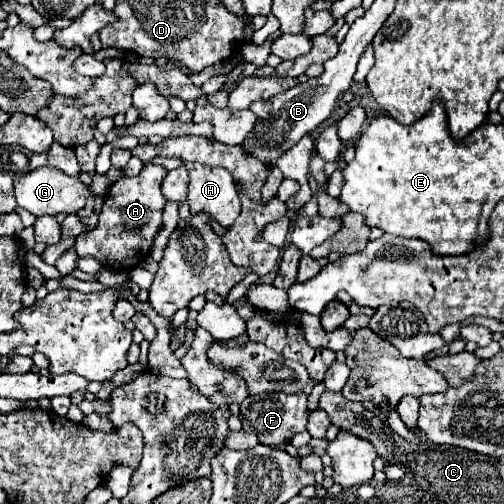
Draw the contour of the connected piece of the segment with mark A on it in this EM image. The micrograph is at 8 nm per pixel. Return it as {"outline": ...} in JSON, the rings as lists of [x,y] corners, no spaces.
{"outline":[[[145,164],[143,170],[127,178],[123,176],[117,180],[103,202],[103,210],[99,214],[99,224],[93,232],[79,234],[75,238],[75,250],[81,258],[95,258],[103,266],[123,266],[123,268],[133,268],[145,262],[145,258],[151,252],[153,238],[161,228],[161,216],[167,200],[161,194],[161,182],[167,176],[167,170],[159,164]]]}

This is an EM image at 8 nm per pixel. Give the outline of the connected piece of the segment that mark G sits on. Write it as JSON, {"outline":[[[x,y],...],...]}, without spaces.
{"outline":[[[37,168],[15,176],[15,198],[21,208],[29,210],[35,216],[45,216],[45,214],[55,216],[59,212],[75,214],[85,206],[85,200],[89,198],[89,188],[79,178],[71,178],[59,170]]]}

